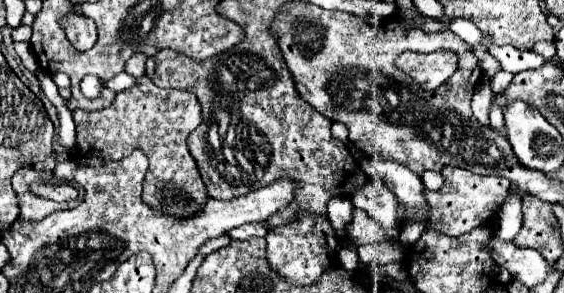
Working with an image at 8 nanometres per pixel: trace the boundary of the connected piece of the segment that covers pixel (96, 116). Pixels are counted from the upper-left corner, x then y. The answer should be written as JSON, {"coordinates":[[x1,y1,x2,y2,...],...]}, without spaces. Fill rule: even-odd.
{"coordinates":[[141,77,139,85,121,91,113,105,105,111,73,111,77,127,75,153,79,157,95,155,104,160,121,160,131,154,133,147,141,147,149,157,149,169,143,181,143,203,153,211,187,219,197,215,209,195,201,181,195,159,187,149,187,137,201,125,201,105,189,91,159,89,149,77]]}

